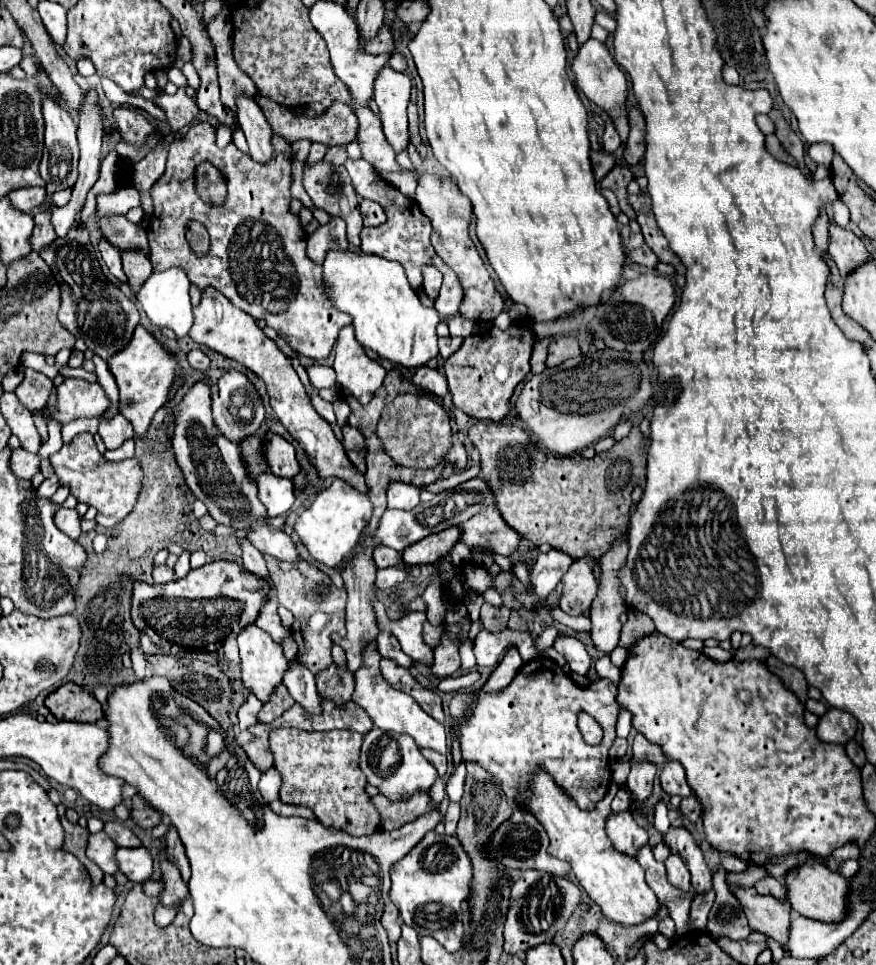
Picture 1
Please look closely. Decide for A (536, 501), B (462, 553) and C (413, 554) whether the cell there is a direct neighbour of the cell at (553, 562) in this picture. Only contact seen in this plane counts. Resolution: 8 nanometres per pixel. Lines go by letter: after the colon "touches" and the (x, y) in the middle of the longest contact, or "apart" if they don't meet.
A: touches (565, 552)
B: apart
C: apart

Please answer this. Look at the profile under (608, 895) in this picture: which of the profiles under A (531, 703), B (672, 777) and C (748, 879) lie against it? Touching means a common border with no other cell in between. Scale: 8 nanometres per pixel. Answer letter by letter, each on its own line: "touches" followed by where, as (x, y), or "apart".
A: touches (561, 788)
B: apart
C: apart

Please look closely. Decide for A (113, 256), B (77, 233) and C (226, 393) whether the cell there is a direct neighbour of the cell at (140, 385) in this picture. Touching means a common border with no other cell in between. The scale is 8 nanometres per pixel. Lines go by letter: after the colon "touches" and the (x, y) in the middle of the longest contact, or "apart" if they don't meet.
A: apart
B: touches (126, 343)
C: apart

